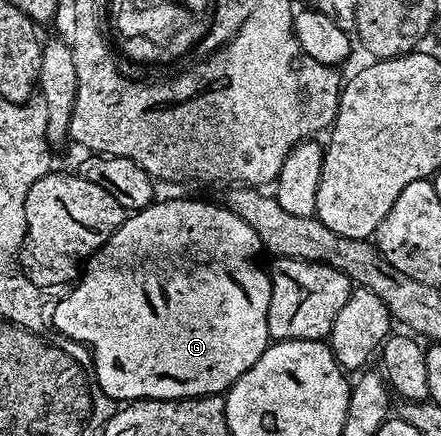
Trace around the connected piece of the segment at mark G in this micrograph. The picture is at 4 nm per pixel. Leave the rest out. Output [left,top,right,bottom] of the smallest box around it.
[50,198,272,404]

